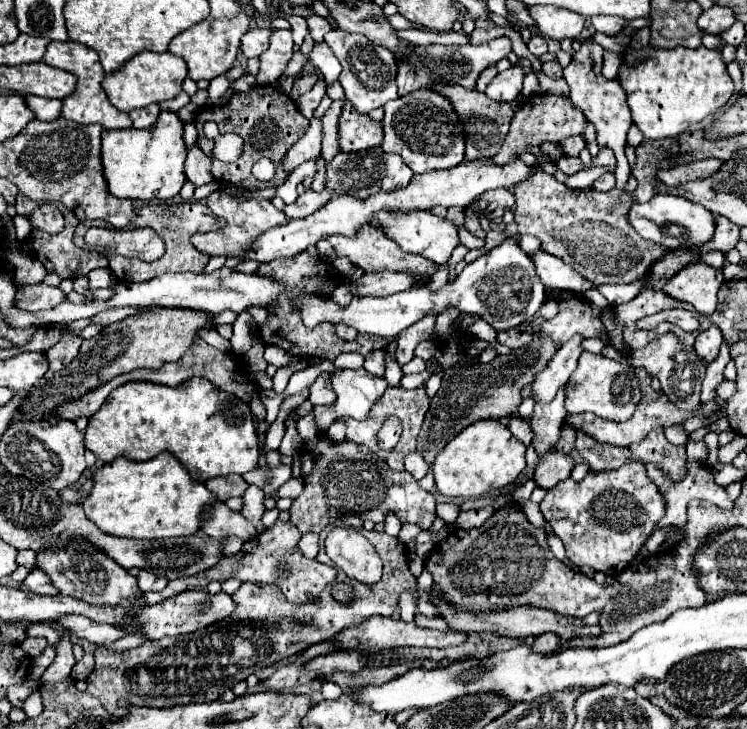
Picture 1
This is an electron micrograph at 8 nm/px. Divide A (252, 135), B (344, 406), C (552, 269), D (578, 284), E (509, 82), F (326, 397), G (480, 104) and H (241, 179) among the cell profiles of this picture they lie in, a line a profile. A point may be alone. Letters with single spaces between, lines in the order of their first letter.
A H
B
C D
E
F
G

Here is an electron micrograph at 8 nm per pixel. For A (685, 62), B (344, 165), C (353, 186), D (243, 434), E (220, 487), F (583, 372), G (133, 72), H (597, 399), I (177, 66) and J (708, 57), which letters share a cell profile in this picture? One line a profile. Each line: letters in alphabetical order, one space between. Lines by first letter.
A J
B C
D
E
F H
G I

